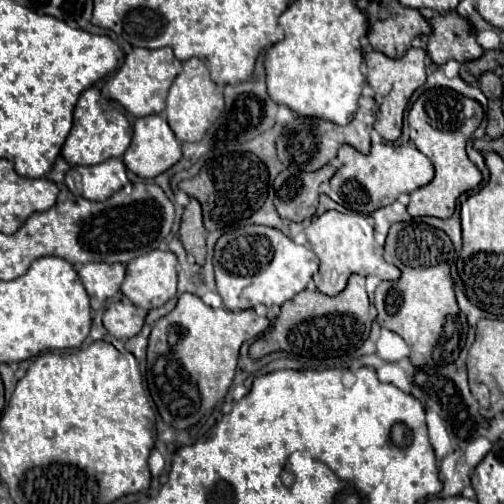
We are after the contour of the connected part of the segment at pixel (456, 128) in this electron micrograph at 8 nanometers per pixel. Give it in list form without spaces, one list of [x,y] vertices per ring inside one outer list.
[[[426,89],[416,99],[408,113],[410,141],[432,161],[436,177],[428,185],[410,193],[408,213],[412,217],[450,217],[454,213],[456,199],[482,181],[478,167],[466,157],[466,141],[482,123],[482,119],[482,105],[452,89]]]

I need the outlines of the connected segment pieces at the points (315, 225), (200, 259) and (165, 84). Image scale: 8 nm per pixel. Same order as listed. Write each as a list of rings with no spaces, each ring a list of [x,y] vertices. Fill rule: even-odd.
[[[326,211],[320,217],[312,219],[306,227],[308,243],[312,251],[320,259],[320,271],[316,275],[316,287],[324,295],[338,295],[352,273],[358,275],[376,275],[380,279],[396,281],[400,277],[400,269],[386,263],[382,253],[384,249],[374,241],[374,219],[362,213],[340,213],[340,211]]]
[[[190,199],[190,203],[186,205],[178,235],[180,235],[180,243],[184,245],[186,253],[194,255],[198,265],[204,265],[206,231],[202,225],[202,209],[200,209],[200,203],[196,199]]]
[[[170,47],[162,49],[133,48],[125,61],[106,81],[102,93],[107,99],[120,103],[126,113],[134,117],[146,117],[150,113],[162,113],[166,107],[166,95],[174,77],[182,71],[182,63],[174,57]]]

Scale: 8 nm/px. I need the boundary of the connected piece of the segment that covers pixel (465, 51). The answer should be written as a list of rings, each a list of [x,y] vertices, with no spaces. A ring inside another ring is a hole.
[[[456,11],[438,13],[430,19],[432,35],[428,37],[428,55],[436,65],[454,59],[458,63],[478,59],[484,49],[476,43],[474,25]]]

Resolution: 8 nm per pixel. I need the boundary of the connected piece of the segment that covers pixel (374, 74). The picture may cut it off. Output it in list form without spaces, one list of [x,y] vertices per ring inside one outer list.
[[[408,49],[404,53],[404,57],[400,59],[390,59],[380,51],[370,51],[366,53],[366,79],[374,89],[374,99],[378,105],[376,111],[376,121],[374,129],[386,139],[386,141],[396,141],[402,133],[402,117],[404,117],[404,109],[408,107],[408,101],[412,97],[412,93],[424,85],[426,81],[426,65],[424,65],[424,57],[426,51],[422,49]]]

